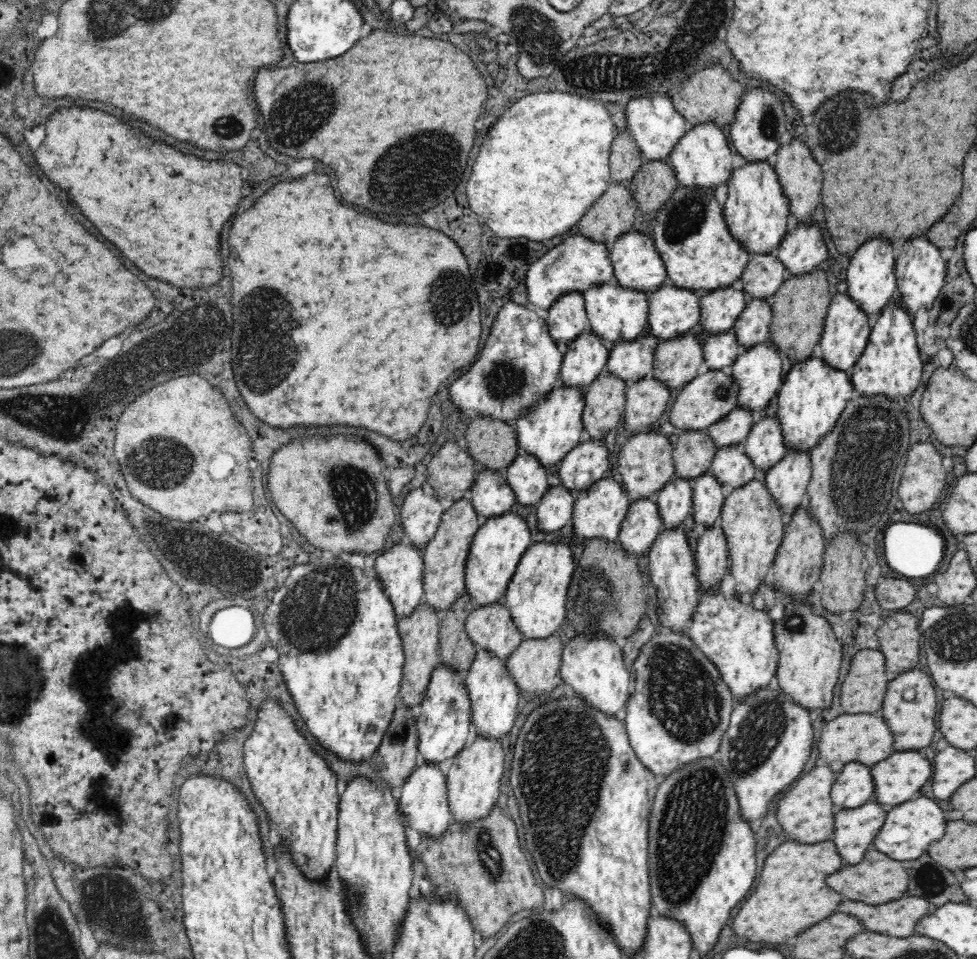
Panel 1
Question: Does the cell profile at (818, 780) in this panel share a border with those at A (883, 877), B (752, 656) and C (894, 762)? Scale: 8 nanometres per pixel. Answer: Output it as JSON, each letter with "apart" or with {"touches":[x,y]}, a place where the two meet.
{"A":"apart","B":"apart","C":"apart"}

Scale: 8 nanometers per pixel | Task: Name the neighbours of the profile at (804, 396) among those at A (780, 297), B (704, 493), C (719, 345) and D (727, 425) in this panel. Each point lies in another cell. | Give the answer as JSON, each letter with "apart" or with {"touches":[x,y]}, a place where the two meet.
{"A":{"touches":[800,363]},"B":"apart","C":"apart","D":"apart"}

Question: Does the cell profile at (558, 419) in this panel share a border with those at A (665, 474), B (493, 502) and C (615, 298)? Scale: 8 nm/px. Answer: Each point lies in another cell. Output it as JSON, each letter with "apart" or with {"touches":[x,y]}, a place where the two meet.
{"A":"apart","B":"apart","C":"apart"}

